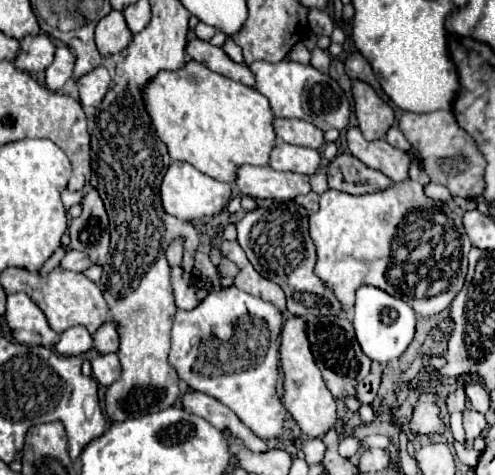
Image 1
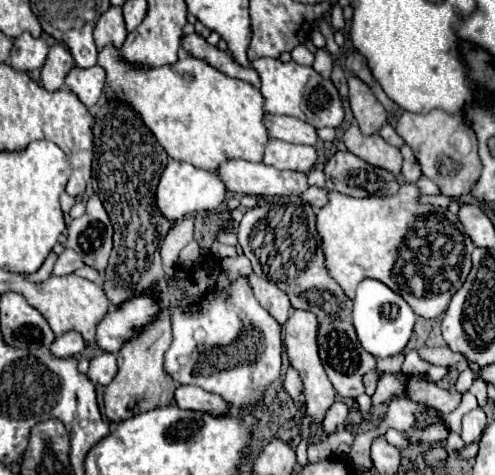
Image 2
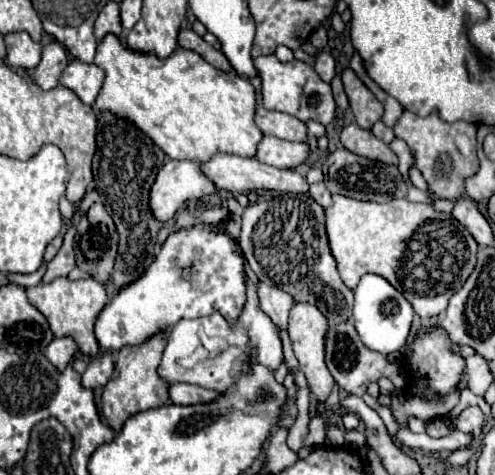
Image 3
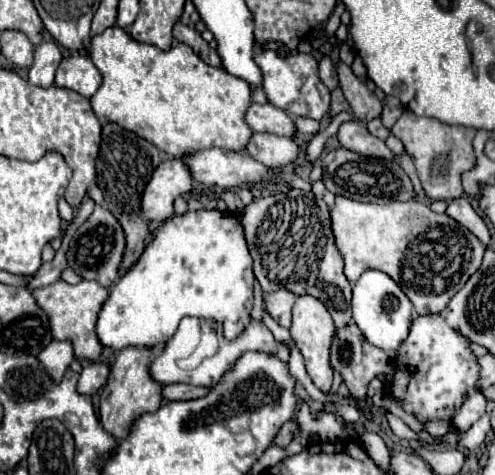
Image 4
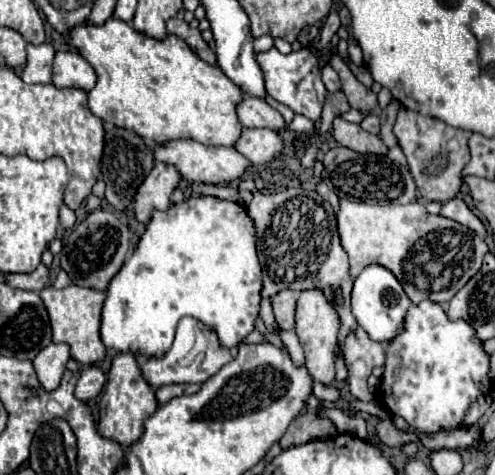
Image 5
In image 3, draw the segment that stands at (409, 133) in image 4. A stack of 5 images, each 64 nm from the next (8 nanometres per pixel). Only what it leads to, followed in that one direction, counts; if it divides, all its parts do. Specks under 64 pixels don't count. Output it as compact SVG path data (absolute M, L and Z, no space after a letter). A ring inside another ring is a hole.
M404 110L404 114L400 116L400 120L394 126L394 134L396 138L402 138L414 156L414 164L416 168L422 172L424 180L430 186L430 192L434 194L434 198L446 198L446 200L458 200L464 196L464 178L472 176L478 172L478 158L476 158L476 150L474 150L474 142L476 142L476 126L472 124L464 124L464 122L456 122L456 124L446 124L444 120L438 118L438 114L430 114L426 118L420 118L408 110ZM462 134L466 134L466 142L470 144L470 150L464 152L458 144L458 140L462 140Z

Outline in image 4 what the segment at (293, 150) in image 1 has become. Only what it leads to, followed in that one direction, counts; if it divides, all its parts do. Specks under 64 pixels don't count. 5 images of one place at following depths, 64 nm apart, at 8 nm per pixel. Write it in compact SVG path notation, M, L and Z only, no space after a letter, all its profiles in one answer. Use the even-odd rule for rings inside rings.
M254 132L246 144L246 154L262 162L264 166L276 168L276 166L294 162L298 156L298 146L294 140L284 138L284 136L276 136L268 132Z

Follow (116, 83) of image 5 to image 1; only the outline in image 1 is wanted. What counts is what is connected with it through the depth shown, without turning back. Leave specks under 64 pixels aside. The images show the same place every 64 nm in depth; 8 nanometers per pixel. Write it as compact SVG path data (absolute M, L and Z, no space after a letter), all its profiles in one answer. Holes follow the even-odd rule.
M188 60L176 72L158 72L142 88L144 108L152 116L158 138L166 144L170 158L188 162L200 172L234 182L240 164L264 166L274 146L270 102L256 88L212 72L206 64Z

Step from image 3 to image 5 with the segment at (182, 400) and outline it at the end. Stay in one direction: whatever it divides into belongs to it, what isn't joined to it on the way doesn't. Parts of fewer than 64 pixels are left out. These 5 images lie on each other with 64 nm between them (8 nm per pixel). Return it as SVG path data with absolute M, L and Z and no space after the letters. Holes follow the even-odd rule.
M170 384L170 386L160 386L156 390L156 400L158 404L166 404L168 400L182 396L182 394L194 394L200 386L198 384Z

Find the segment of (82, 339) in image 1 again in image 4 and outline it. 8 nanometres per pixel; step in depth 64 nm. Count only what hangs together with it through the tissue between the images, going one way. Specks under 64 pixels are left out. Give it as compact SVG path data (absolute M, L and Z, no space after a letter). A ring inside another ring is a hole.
M52 340L40 354L38 354L40 364L44 364L44 370L48 372L48 376L54 378L54 382L60 382L66 368L70 366L70 362L74 360L72 354L72 344L70 342L60 342L60 340Z

